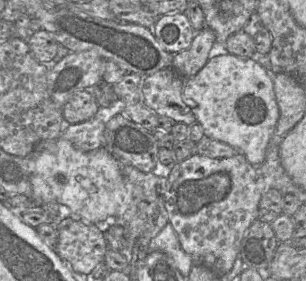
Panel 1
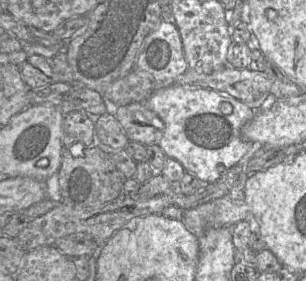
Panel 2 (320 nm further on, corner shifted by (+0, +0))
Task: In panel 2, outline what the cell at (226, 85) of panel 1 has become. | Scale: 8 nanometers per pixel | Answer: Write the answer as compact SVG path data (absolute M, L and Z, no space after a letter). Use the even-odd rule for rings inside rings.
M175 84L156 89L145 103L163 121L164 132L159 146L167 158L179 161L185 171L201 181L211 183L218 180L253 148L253 144L242 139L241 129L257 111L228 94ZM223 103L231 104L231 114L221 112Z

